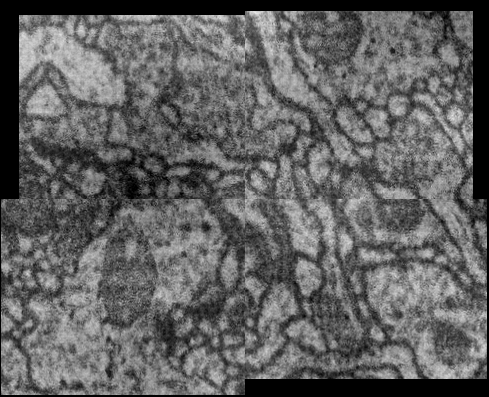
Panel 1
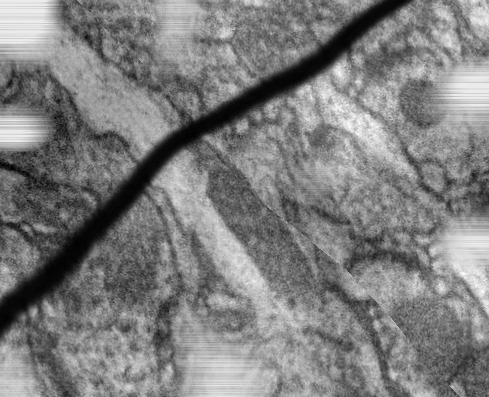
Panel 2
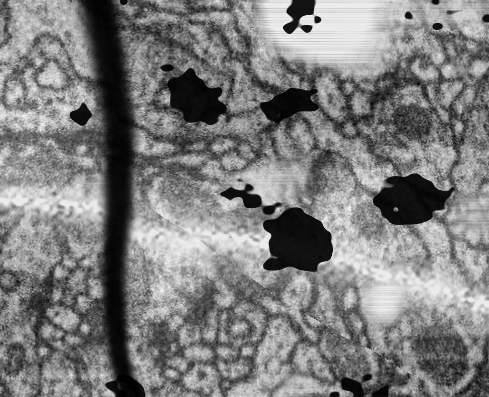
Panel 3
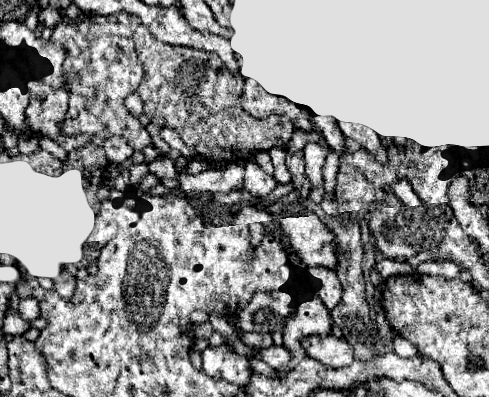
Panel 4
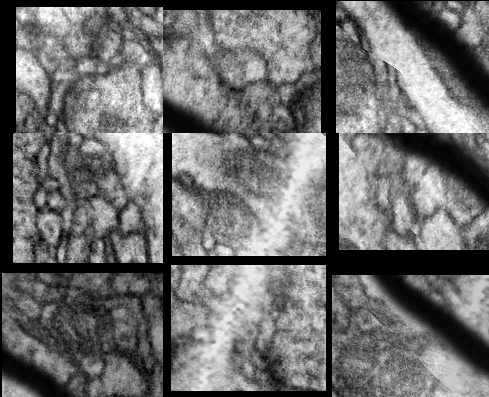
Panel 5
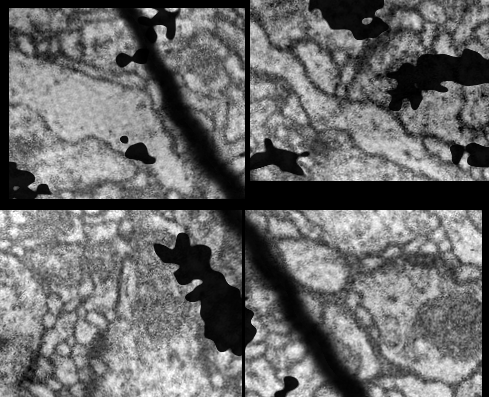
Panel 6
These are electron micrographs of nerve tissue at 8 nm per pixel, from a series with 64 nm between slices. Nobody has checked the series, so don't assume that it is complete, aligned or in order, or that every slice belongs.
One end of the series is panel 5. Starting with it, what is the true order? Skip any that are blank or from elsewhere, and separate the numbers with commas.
5, 2, 6, 3, 1, 4

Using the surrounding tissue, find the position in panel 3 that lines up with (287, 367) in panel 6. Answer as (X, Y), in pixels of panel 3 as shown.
(227, 382)

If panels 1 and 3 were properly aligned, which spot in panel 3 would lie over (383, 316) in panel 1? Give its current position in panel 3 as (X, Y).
(372, 330)

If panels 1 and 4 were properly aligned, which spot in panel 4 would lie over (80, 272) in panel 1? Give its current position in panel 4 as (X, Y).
(100, 271)

